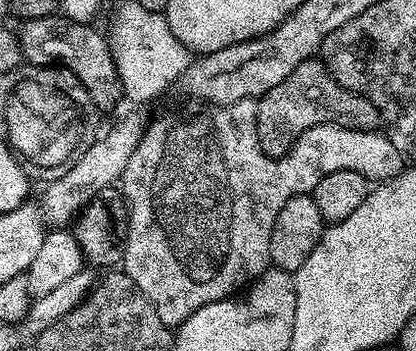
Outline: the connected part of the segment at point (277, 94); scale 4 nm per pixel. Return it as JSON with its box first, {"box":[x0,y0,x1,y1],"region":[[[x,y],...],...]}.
{"box":[256,57,381,159],"region":[[[313,57],[302,61],[286,81],[278,81],[256,100],[256,136],[260,148],[271,159],[280,159],[306,133],[318,125],[334,125],[342,129],[355,131],[375,131],[381,126],[378,109],[364,95],[354,93],[338,81],[324,68],[319,58]]]}

